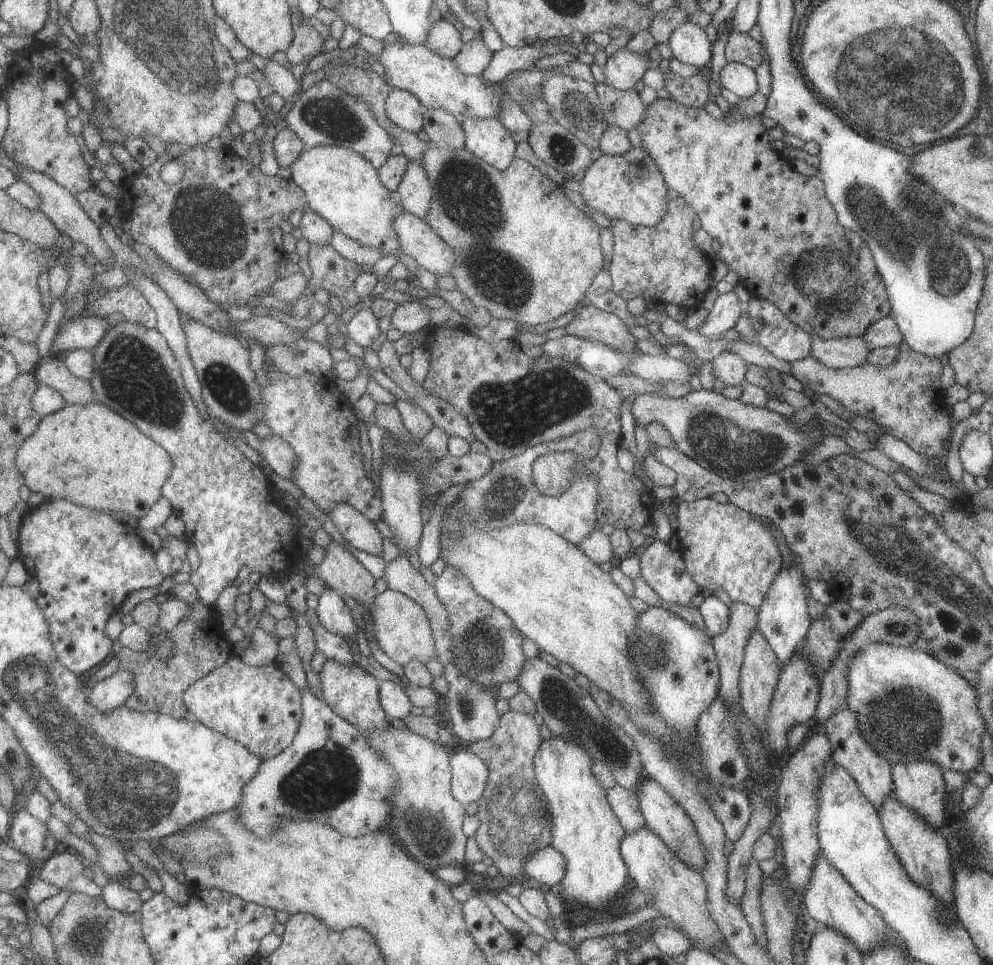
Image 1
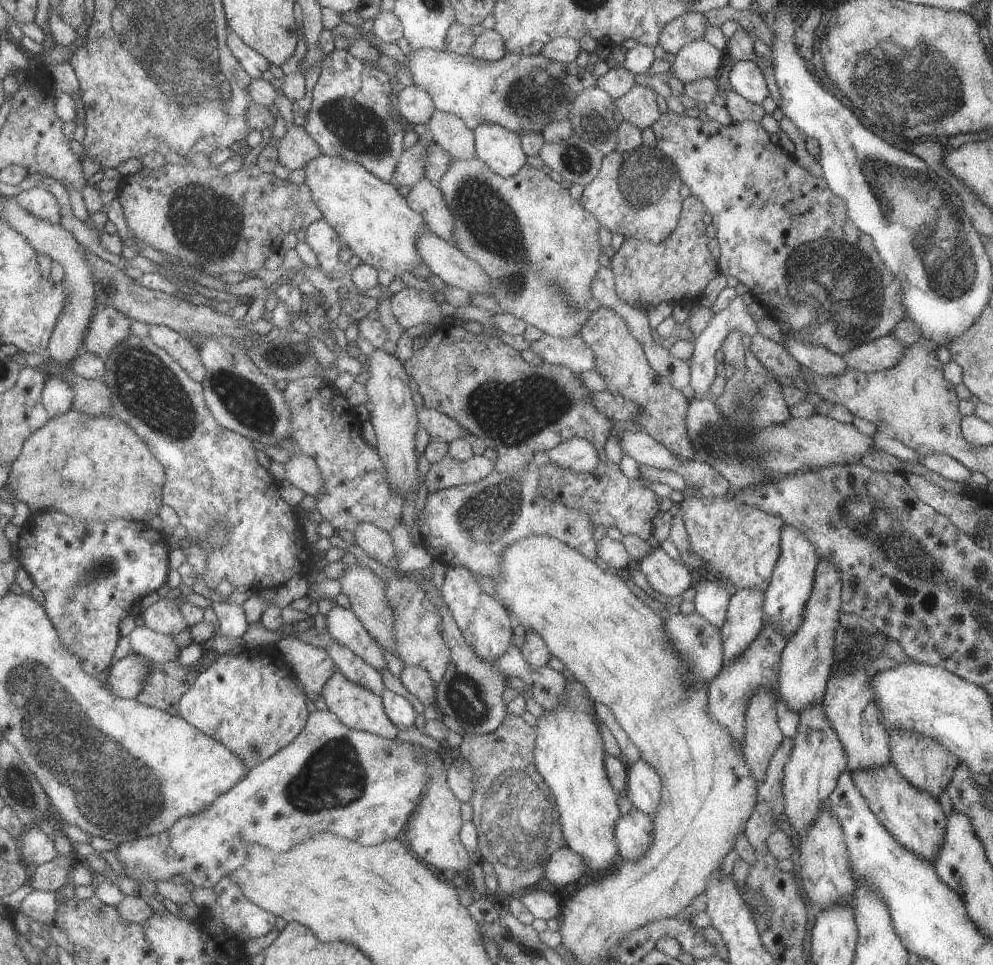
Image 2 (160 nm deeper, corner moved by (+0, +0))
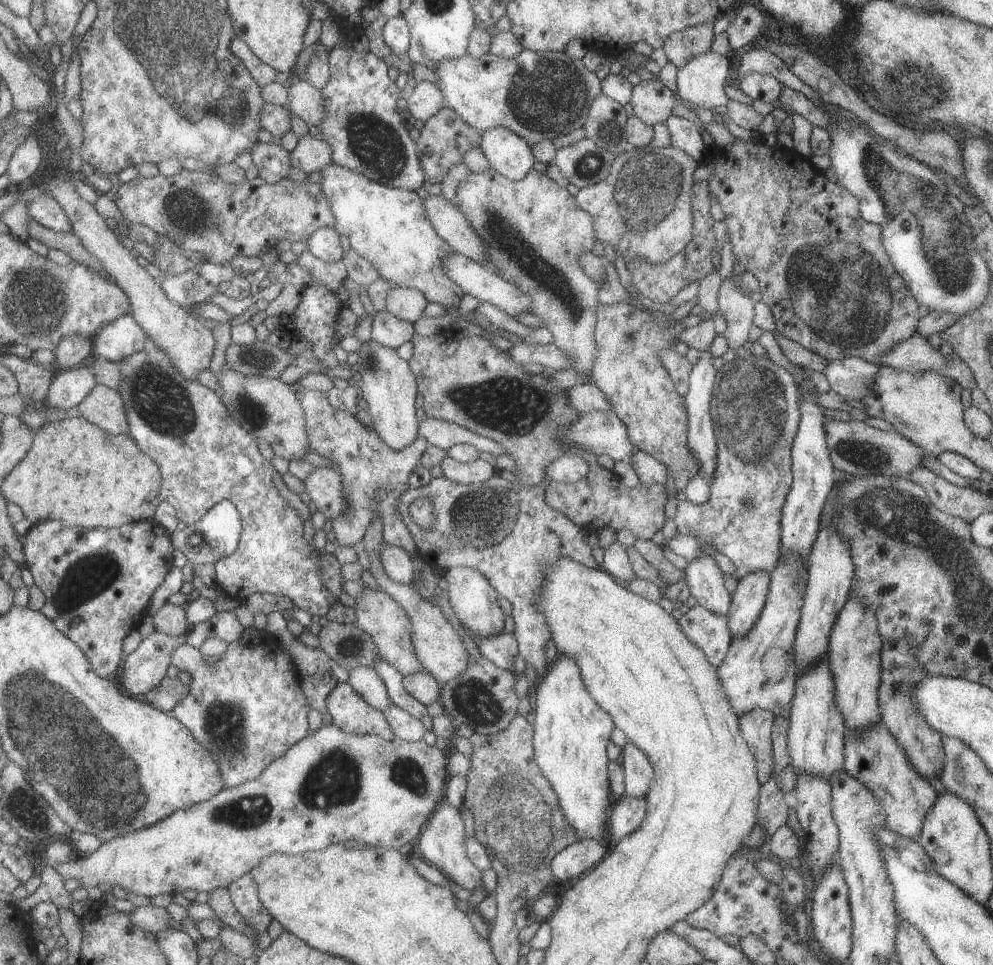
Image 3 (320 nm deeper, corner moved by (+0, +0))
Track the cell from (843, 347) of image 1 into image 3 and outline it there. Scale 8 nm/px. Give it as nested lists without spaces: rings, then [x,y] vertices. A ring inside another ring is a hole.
[[[916,333],[905,341],[893,346],[881,359],[882,365],[917,373],[935,371],[955,380],[963,389],[974,390],[976,379],[969,366],[956,354],[946,356],[940,349],[933,348],[922,333]]]

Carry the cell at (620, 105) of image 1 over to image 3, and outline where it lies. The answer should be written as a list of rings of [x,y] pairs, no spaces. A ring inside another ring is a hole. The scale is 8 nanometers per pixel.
[[[657,77],[641,81],[633,86],[631,104],[634,115],[650,126],[665,123],[672,114],[672,108],[678,104],[675,93]]]

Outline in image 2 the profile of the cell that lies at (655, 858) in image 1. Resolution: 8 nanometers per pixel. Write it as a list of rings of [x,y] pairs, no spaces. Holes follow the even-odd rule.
[[[639,808],[622,813],[615,822],[615,837],[623,860],[641,859],[651,847],[653,832],[653,818]]]

